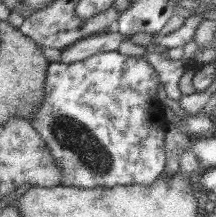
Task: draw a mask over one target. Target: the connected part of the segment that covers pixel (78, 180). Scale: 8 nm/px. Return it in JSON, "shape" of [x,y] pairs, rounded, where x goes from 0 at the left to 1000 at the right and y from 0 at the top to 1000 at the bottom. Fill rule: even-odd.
{"shape":[[[546,235],[421,253],[380,281],[292,295],[222,286],[199,382],[199,456],[139,539],[153,585],[282,779],[278,853],[380,871],[528,857],[694,862],[764,770],[755,636],[773,590],[755,488],[727,479],[718,415],[745,387],[708,309],[653,258],[579,263]]]}

